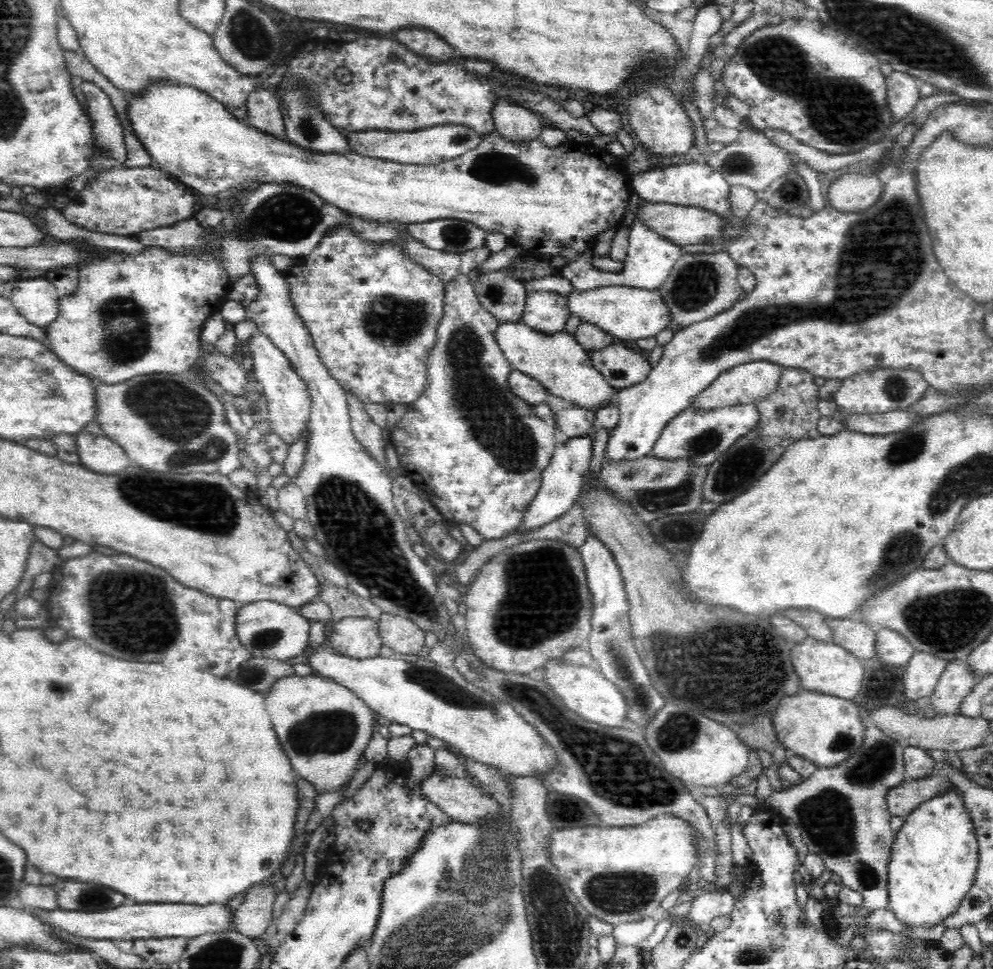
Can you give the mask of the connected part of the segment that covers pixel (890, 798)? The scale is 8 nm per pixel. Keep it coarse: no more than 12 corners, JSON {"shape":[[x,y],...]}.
{"shape":[[945,777],[905,780],[885,801],[892,816],[905,818],[923,802],[962,792]]}

